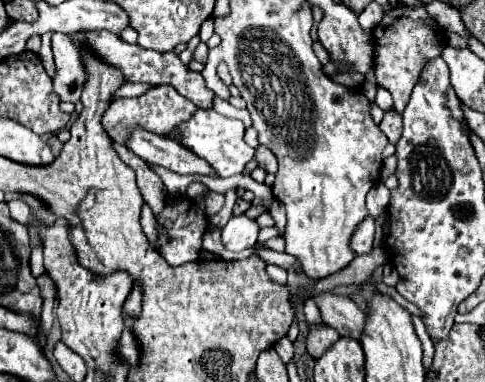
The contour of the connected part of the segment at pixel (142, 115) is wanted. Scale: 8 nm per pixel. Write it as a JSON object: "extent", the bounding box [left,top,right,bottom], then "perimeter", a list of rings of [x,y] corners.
{"extent":[103,84,197,145],"perimeter":[[[163,84],[163,86],[153,86],[151,90],[147,90],[145,94],[137,96],[137,98],[119,98],[119,100],[115,100],[107,108],[107,114],[103,114],[103,128],[111,136],[111,140],[125,145],[127,130],[133,130],[135,126],[143,126],[143,128],[147,128],[155,134],[167,136],[175,124],[179,124],[183,120],[189,120],[195,110],[197,108],[187,98],[183,98],[175,88]]]}

